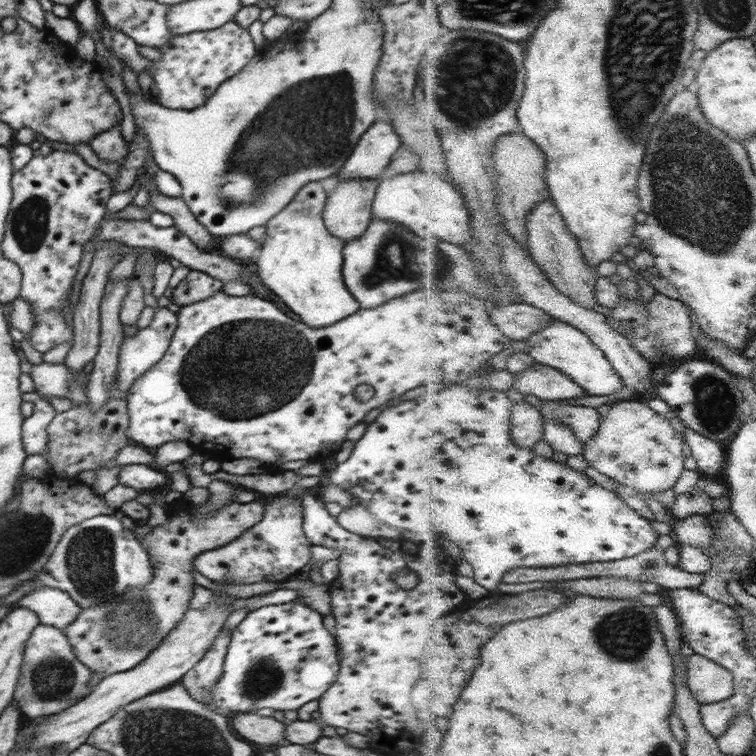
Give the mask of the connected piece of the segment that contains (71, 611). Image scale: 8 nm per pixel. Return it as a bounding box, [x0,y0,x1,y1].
[15,586,82,630]

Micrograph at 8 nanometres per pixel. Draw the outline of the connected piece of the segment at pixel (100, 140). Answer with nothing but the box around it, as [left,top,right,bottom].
[89,124,130,169]

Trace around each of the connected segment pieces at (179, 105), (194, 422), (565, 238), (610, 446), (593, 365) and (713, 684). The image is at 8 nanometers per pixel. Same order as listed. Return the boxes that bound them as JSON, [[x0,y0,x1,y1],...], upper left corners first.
[[150,21,257,110],[125,289,513,470],[528,198,600,309],[585,401,686,495],[528,320,627,396],[689,653,736,705]]

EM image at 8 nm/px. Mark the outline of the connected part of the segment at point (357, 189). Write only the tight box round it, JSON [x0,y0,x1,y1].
[322,178,378,242]

